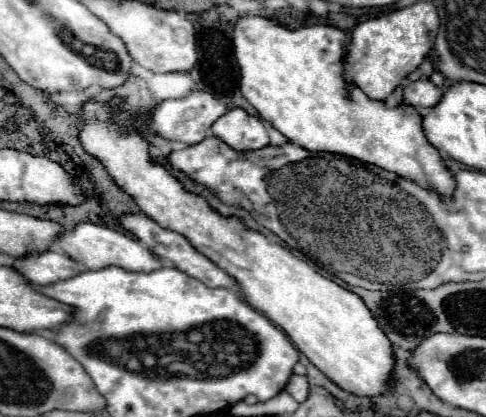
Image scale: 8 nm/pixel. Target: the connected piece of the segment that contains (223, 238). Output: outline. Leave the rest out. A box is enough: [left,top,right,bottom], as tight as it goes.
[79,102,395,396]

